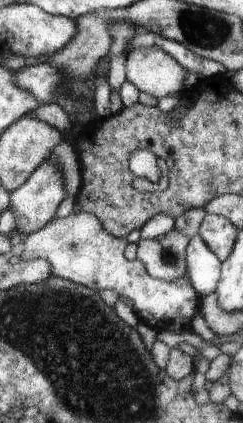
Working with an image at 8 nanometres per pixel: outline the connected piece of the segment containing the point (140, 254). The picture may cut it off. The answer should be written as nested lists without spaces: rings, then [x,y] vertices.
[[[170,230],[163,236],[154,239],[140,239],[136,242],[136,259],[144,266],[145,272],[154,279],[173,282],[181,277],[188,276],[186,248],[189,237],[181,234],[178,230]]]

